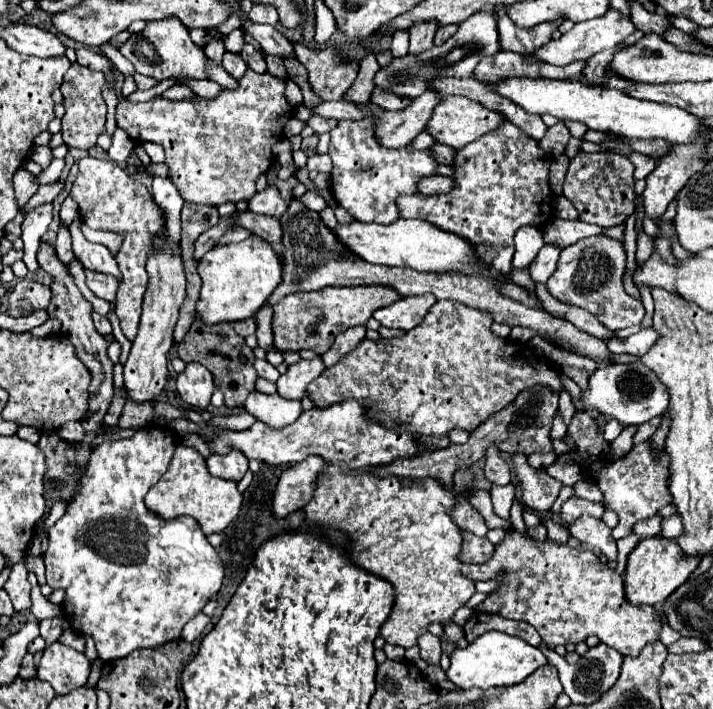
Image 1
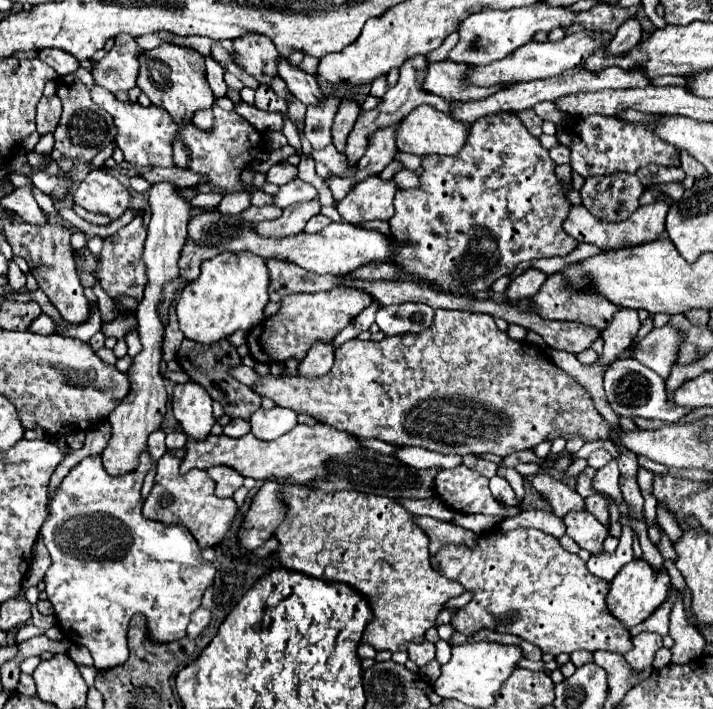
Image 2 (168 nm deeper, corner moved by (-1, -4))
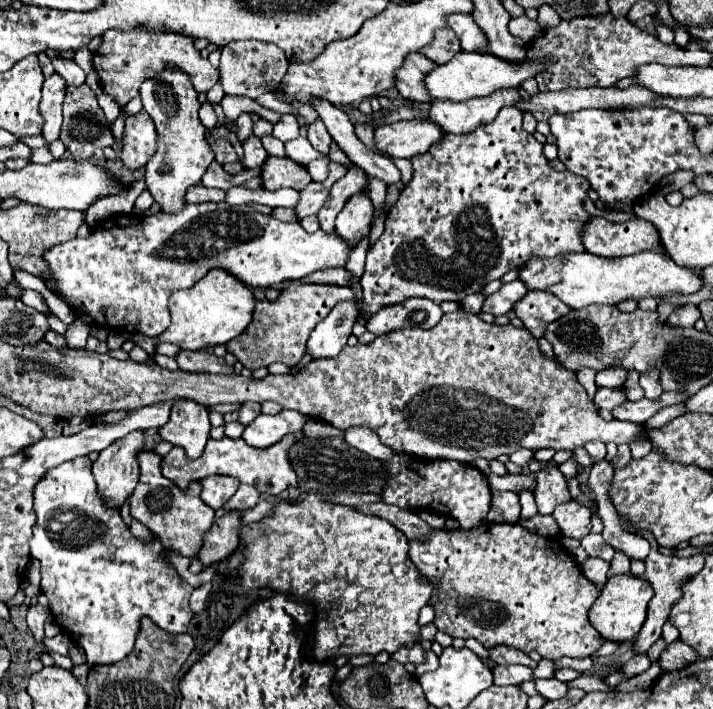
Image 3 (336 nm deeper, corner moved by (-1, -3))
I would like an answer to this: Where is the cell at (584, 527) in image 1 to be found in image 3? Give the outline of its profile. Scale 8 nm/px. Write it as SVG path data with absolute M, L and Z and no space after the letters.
M568 501L558 505L552 511L552 517L556 519L560 533L564 537L576 537L582 539L584 535L590 533L590 509L576 503L576 501Z

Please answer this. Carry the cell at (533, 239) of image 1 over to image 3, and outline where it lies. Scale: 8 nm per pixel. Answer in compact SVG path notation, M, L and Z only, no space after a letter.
M476 293L476 295L470 295L464 301L460 301L460 307L462 307L464 313L474 313L476 315L480 311L480 307L482 307L482 301L484 301L484 295Z

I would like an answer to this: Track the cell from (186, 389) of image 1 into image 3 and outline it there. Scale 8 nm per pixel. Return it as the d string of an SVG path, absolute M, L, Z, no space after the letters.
M178 399L174 401L170 421L158 429L158 435L176 447L182 447L188 459L198 459L210 437L210 427L206 407L188 399Z

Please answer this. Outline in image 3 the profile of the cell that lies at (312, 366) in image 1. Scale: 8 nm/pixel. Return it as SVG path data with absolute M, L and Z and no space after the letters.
M340 301L336 307L320 321L310 339L308 339L308 353L312 359L322 357L336 357L342 347L348 341L348 335L352 335L352 325L358 321L358 303L352 301Z

